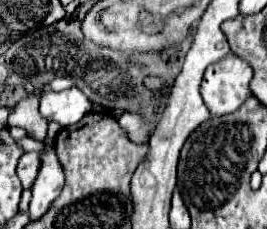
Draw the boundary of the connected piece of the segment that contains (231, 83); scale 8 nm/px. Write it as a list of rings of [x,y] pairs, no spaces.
[[[233,54],[209,66],[201,84],[201,96],[209,112],[213,116],[235,112],[251,96],[251,76],[251,66]]]

